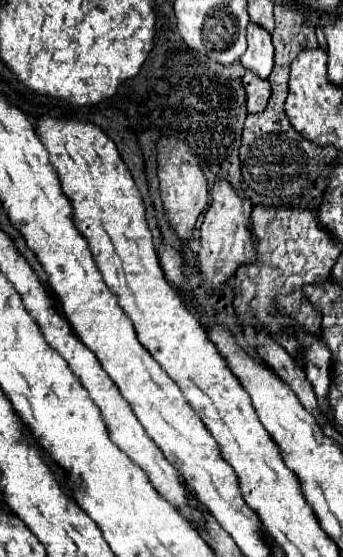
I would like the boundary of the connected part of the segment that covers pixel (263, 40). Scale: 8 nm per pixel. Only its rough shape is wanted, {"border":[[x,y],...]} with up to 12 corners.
{"border":[[248,23],[242,65],[266,79],[274,65],[272,37]]}

